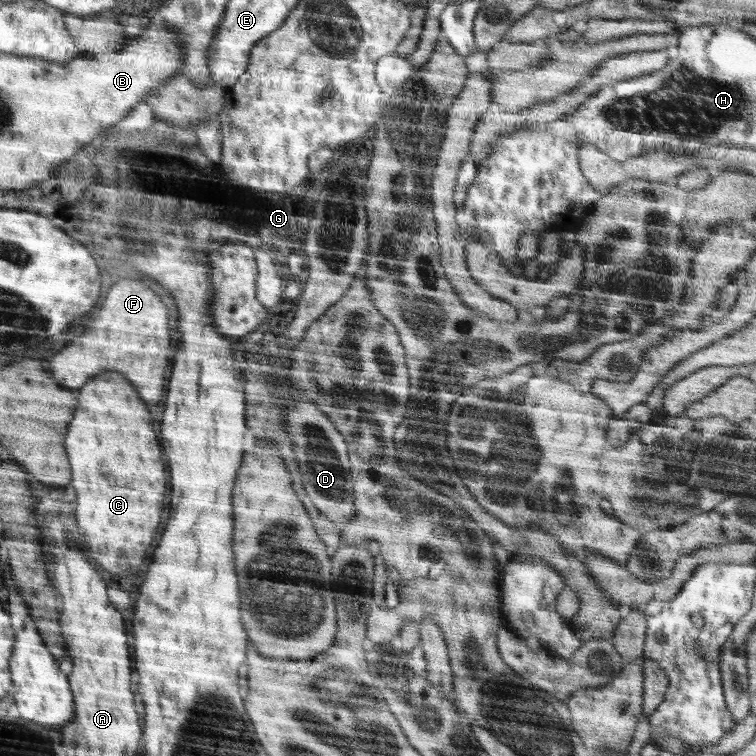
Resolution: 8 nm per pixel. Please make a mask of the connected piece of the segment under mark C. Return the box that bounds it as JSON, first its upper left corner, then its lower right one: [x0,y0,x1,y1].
[68,372,166,578]

